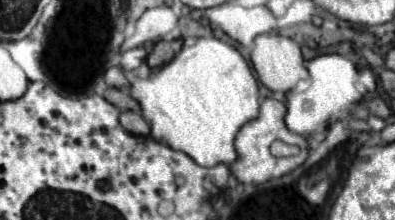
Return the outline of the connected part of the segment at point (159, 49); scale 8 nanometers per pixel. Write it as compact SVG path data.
M173 39L173 41L157 41L155 45L153 45L153 51L149 53L149 57L147 57L147 63L149 63L149 67L161 67L165 61L169 61L169 59L173 59L177 53L179 53L179 49L183 47L183 39Z

